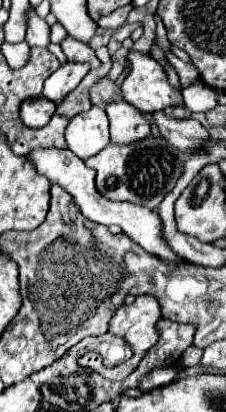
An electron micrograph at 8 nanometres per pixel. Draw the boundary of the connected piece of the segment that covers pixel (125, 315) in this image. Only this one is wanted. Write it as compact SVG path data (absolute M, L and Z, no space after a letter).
M138 295L132 305L120 305L120 307L114 311L114 315L112 315L112 319L110 319L110 323L108 323L108 333L126 339L126 343L132 347L132 353L134 353L134 355L132 355L128 361L124 361L124 363L120 363L118 366L105 367L101 358L89 358L88 352L78 360L79 365L92 371L97 371L101 375L104 375L104 377L116 379L116 381L126 379L126 377L138 367L138 363L140 363L142 357L146 355L146 351L158 341L158 333L156 333L156 321L158 321L158 319L160 319L160 309L158 309L158 301L156 301L152 295Z

